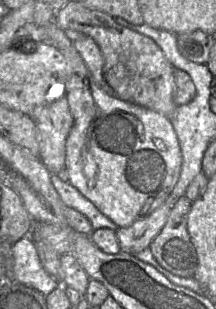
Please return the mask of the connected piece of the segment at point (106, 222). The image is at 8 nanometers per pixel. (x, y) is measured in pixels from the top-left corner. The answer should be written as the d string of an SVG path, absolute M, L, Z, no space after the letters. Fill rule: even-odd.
M64 171L52 174L51 181L64 204L86 216L93 230L110 228L117 230L119 227L107 216L105 216L91 201L72 186L67 180Z

